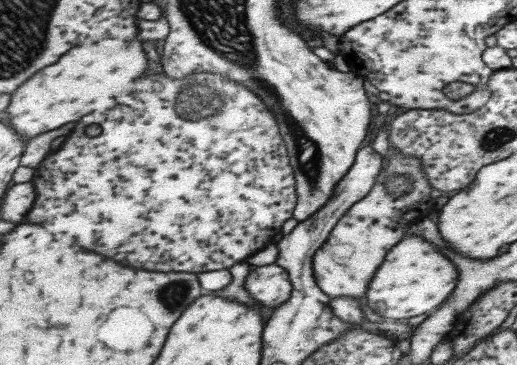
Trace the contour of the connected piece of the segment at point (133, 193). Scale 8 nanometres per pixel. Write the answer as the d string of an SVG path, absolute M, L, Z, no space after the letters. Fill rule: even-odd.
M198 72L194 76L186 76L186 80L174 78L174 76L152 74L152 76L146 76L146 78L124 82L120 86L118 86L118 80L116 80L114 90L110 88L108 92L102 92L96 98L96 102L92 104L92 112L86 116L86 122L84 122L84 116L82 116L76 122L76 126L72 128L70 136L64 142L58 140L54 150L48 152L48 156L34 168L34 176L32 176L30 182L36 190L36 200L32 204L32 210L26 214L26 222L30 222L30 224L44 224L46 220L50 222L50 214L54 212L52 208L62 208L62 204L64 206L68 204L68 212L70 212L70 216L68 216L70 218L68 220L68 238L74 238L72 244L70 244L72 252L74 252L74 248L84 248L84 250L90 250L90 252L100 254L104 258L110 258L114 262L120 262L122 266L152 270L152 272L190 272L190 274L196 274L196 276L202 274L202 272L228 270L236 262L246 262L258 250L274 244L274 236L282 236L282 232L280 232L282 224L288 218L294 216L294 208L296 208L296 200L298 200L296 198L294 168L290 166L286 144L284 144L284 140L278 132L274 112L270 112L270 108L264 104L264 100L260 100L256 94L246 90L242 84L222 76L218 72ZM186 108L194 108L194 112L198 112L198 108L202 108L202 116L206 116L206 118L200 118L200 120L190 118L190 114L186 116L186 112L190 112ZM84 126L98 126L102 130L102 134L98 132L96 136L86 136L84 138Z

